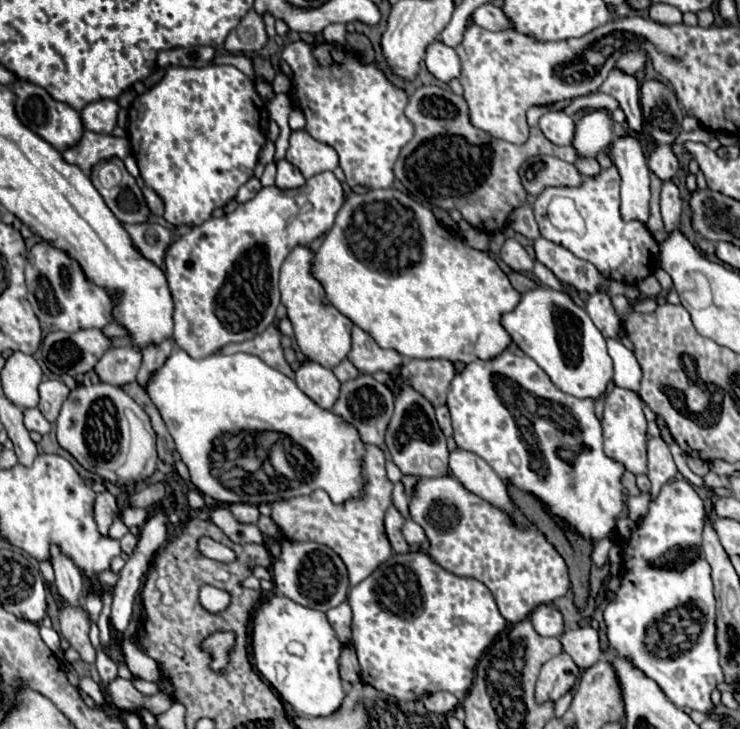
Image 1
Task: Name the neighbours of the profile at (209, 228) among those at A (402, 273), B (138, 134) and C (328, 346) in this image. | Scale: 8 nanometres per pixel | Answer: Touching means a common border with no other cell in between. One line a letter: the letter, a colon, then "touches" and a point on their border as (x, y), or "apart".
A: touches (336, 213)
B: touches (202, 222)
C: touches (280, 268)

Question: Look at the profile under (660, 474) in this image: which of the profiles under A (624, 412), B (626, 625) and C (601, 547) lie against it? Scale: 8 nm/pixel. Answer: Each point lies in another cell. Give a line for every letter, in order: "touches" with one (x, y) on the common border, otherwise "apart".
A: touches (646, 455)
B: touches (662, 485)
C: apart

